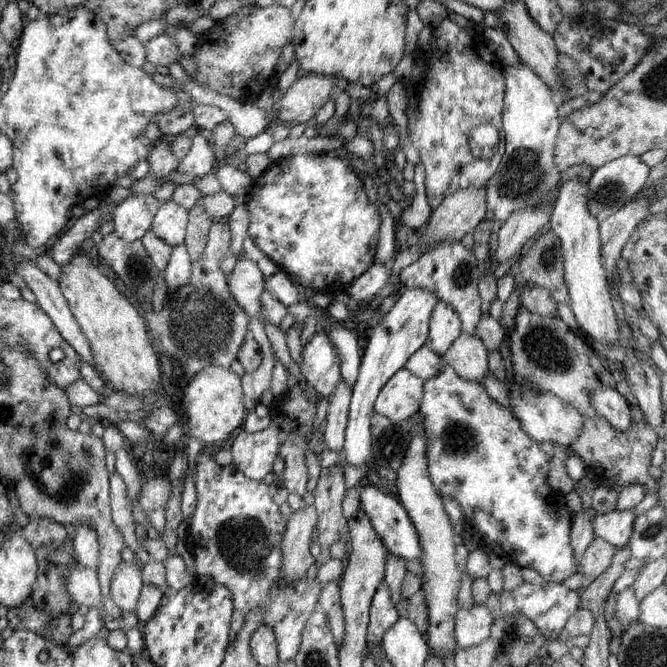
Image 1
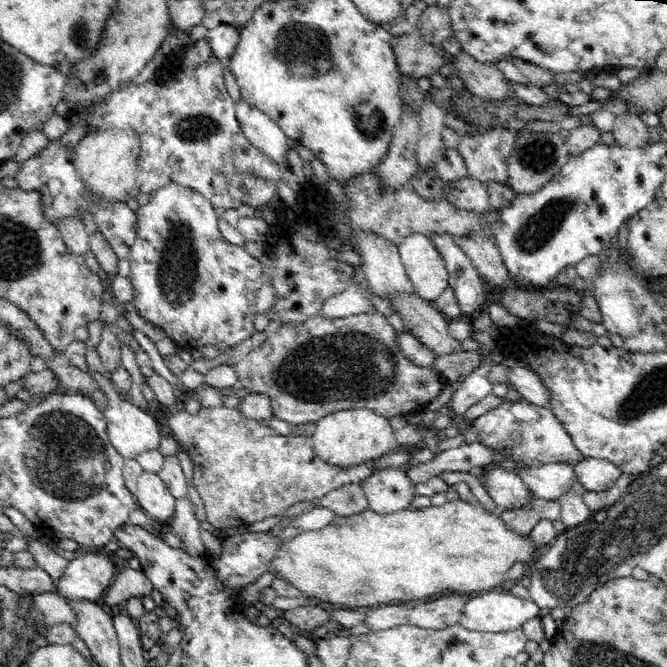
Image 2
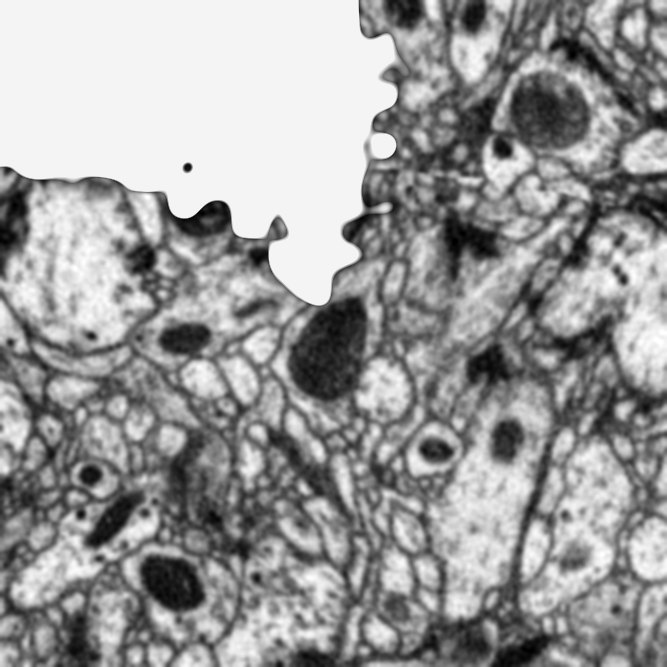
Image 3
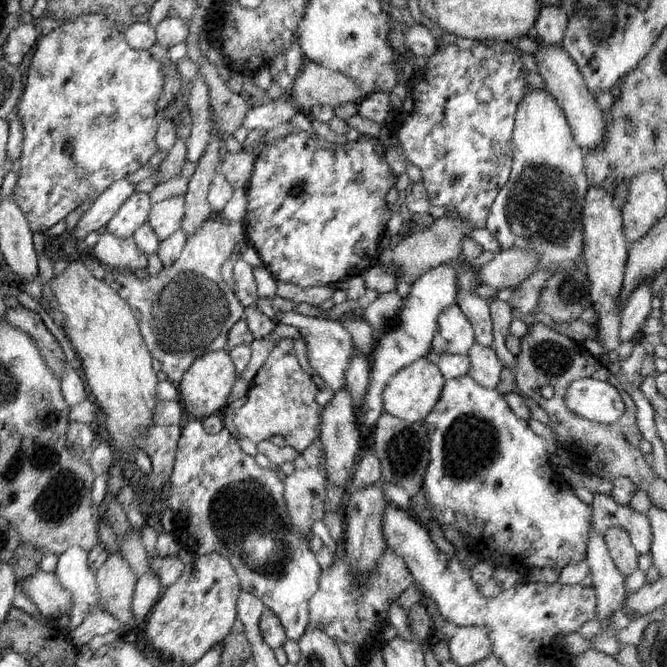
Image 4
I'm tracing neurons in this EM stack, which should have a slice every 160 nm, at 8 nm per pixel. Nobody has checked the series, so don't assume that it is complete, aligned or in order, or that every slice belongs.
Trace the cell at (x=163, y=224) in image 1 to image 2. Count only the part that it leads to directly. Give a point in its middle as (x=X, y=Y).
(x=131, y=428)

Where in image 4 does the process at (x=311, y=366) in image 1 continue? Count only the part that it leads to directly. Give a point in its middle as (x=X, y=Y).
(x=329, y=345)

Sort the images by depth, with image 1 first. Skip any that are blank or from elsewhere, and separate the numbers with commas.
1, 4, 2, 3

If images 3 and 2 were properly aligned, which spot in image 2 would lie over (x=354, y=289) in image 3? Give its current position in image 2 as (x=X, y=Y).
(x=262, y=366)

